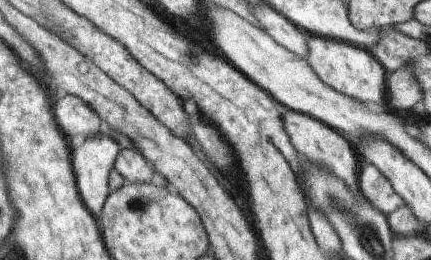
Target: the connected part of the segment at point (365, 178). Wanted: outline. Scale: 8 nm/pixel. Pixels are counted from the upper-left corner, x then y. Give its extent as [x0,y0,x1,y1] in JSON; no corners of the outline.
[357,162,405,214]

